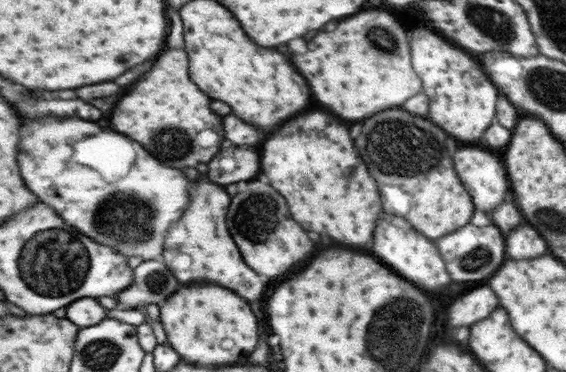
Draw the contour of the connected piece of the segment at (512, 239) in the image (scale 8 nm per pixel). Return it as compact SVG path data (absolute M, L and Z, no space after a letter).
M520 225L512 233L506 233L506 249L510 249L510 259L536 259L544 255L546 247L534 229Z

